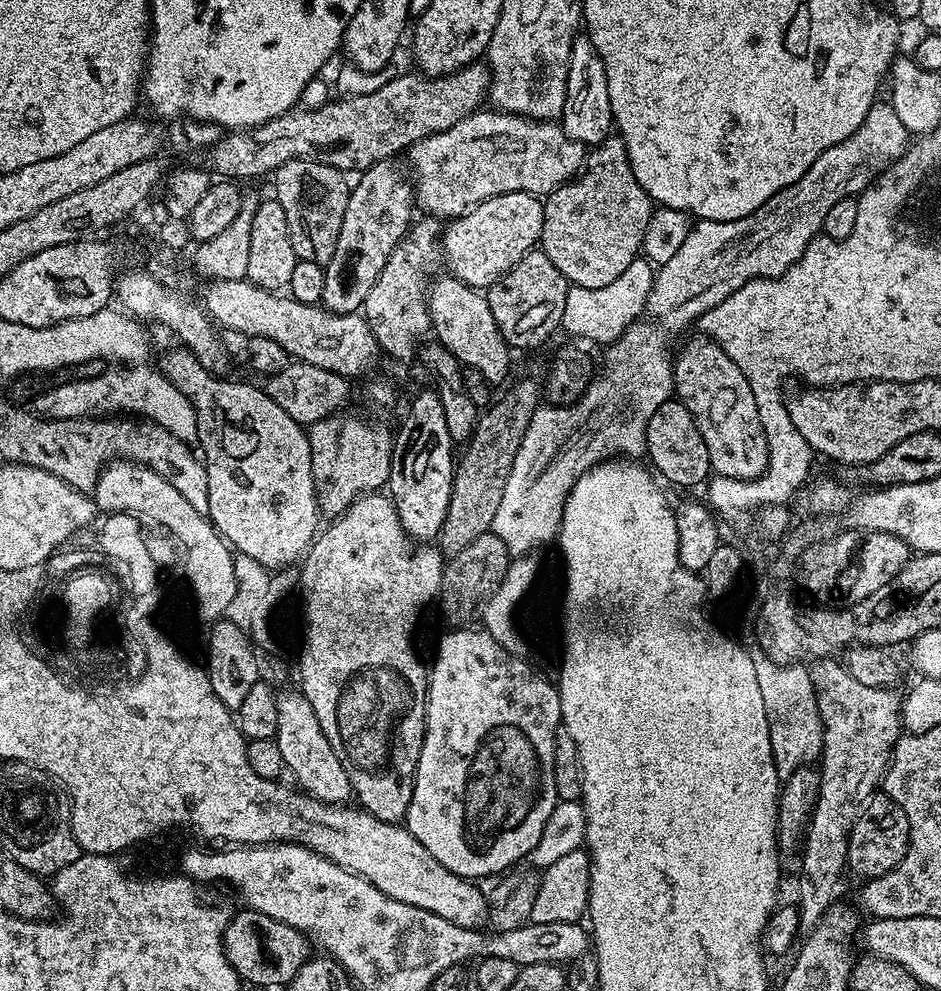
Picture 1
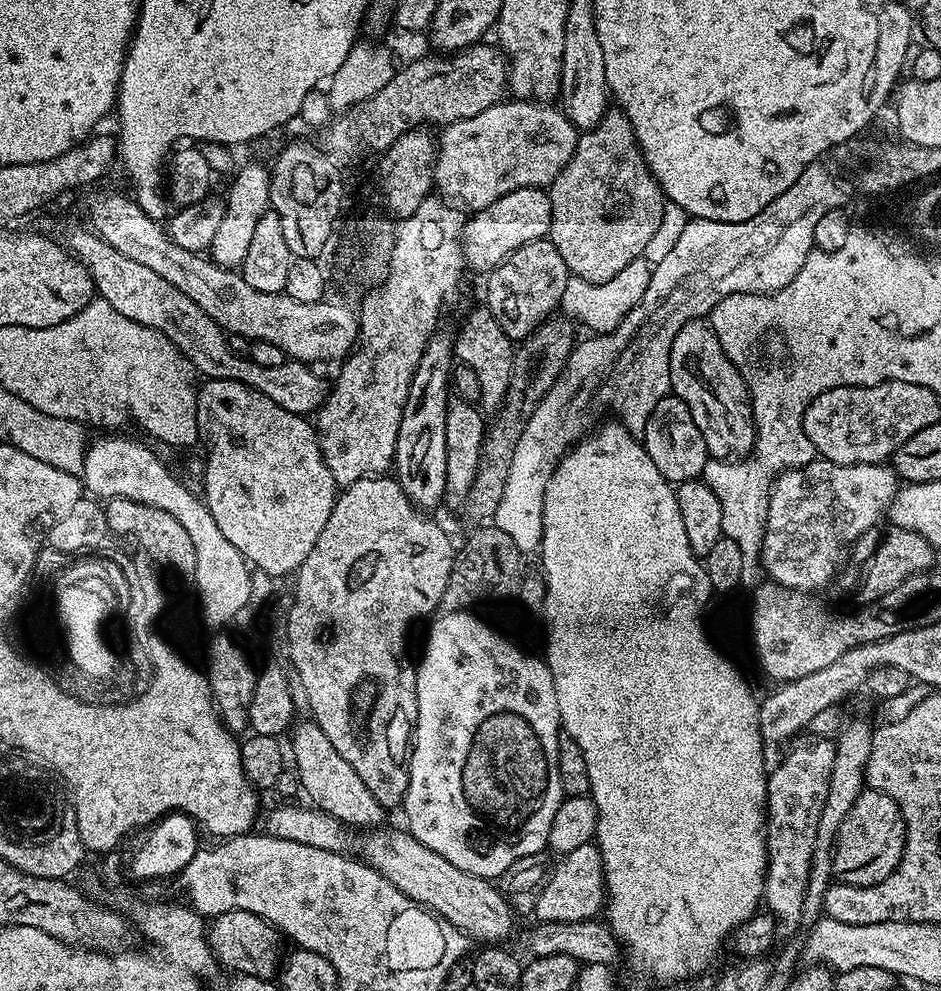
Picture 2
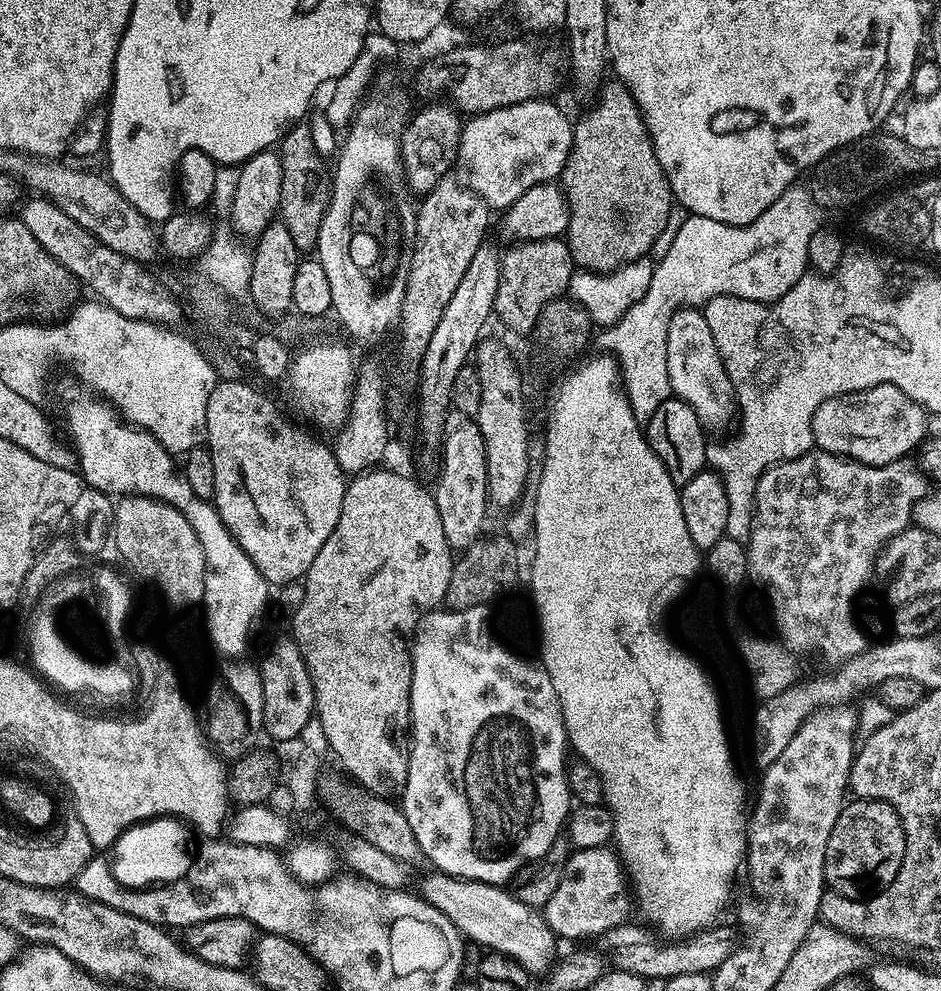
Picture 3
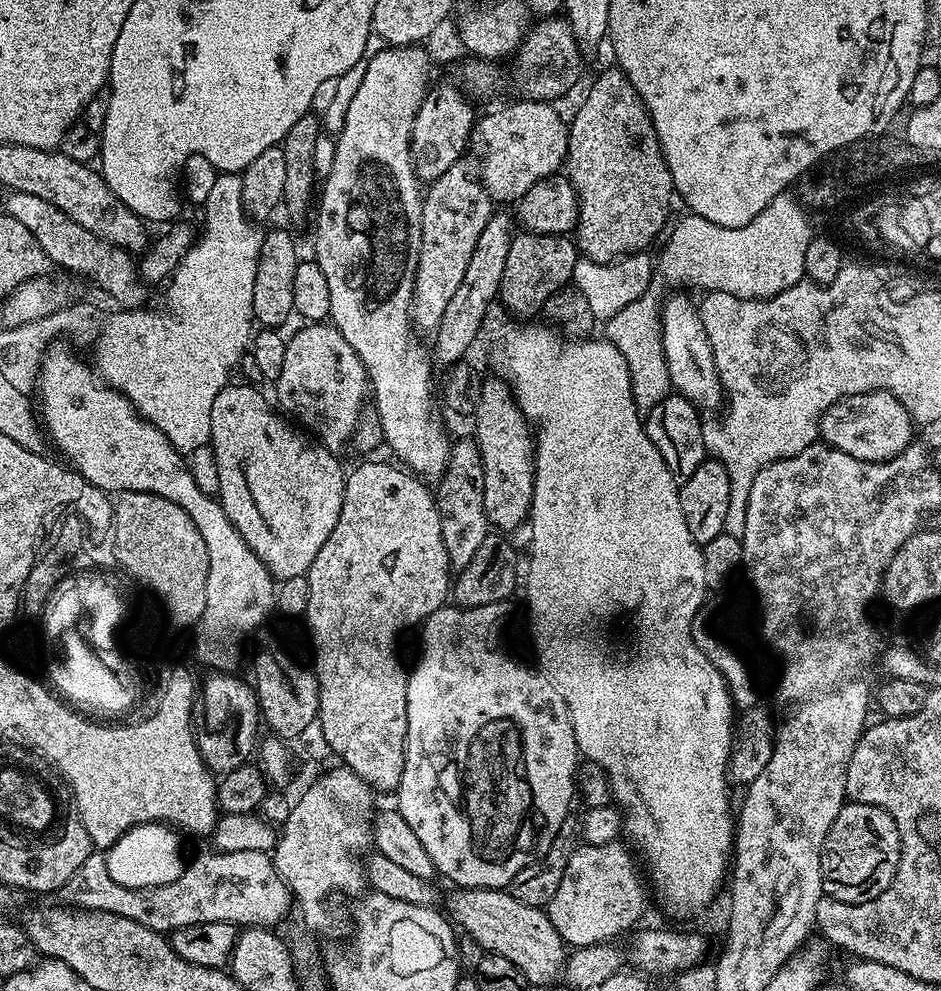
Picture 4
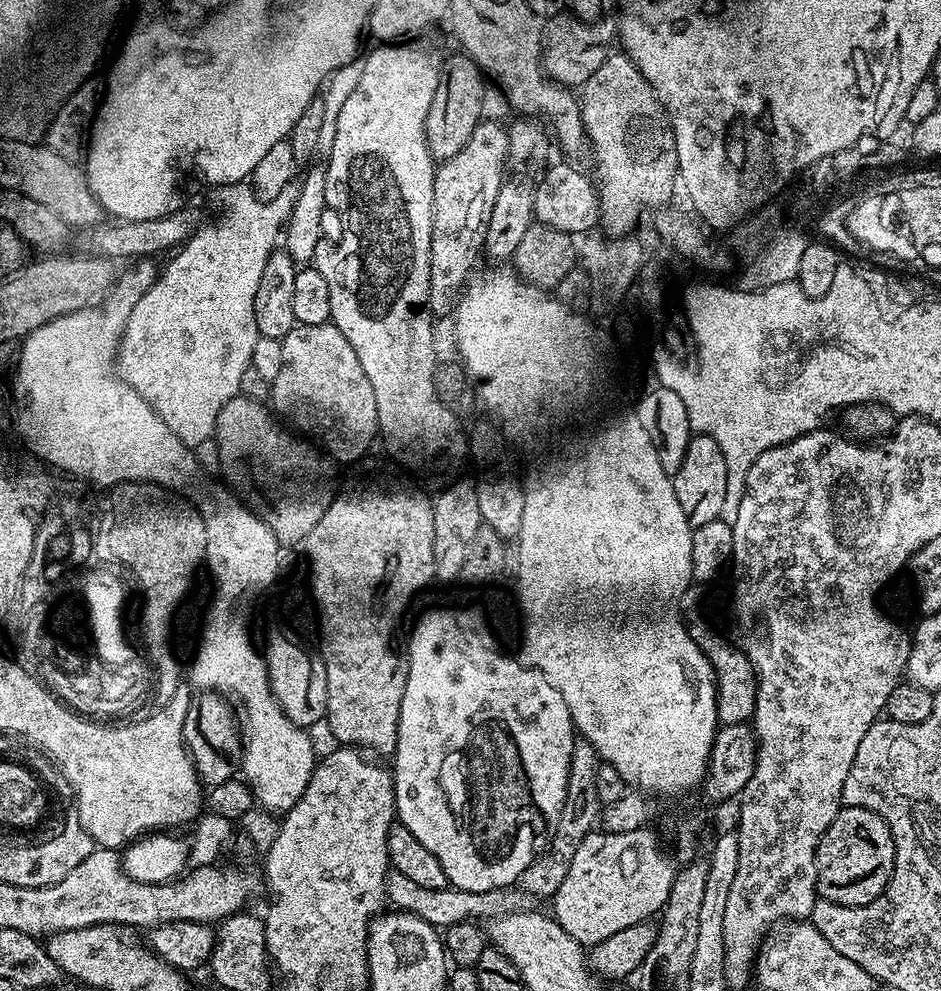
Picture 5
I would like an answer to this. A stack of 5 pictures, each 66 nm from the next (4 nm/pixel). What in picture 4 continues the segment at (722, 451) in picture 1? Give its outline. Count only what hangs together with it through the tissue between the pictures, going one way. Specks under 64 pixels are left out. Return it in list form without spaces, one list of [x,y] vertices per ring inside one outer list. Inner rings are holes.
[[[674,294],[661,305],[662,342],[664,357],[667,362],[671,387],[701,409],[714,408],[724,400],[723,384],[714,362],[713,347],[710,346],[709,335],[702,323],[699,307],[684,294]]]

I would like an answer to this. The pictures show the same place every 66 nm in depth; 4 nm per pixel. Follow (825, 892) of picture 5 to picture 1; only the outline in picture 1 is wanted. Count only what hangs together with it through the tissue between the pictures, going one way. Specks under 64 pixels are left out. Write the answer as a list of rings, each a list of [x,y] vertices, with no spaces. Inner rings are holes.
[[[877,790],[865,801],[852,824],[852,832],[848,836],[847,867],[853,868],[863,878],[886,874],[902,862],[909,838],[910,822],[906,818],[906,810],[902,810],[902,806],[898,806],[898,802],[883,790]]]

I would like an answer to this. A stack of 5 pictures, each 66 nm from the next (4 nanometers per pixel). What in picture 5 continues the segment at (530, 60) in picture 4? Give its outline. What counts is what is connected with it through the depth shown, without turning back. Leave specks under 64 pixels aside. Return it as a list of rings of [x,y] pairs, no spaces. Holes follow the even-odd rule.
[[[563,10],[551,17],[544,29],[544,47],[542,63],[544,73],[555,82],[563,84],[569,90],[579,89],[598,71],[598,66],[606,62],[618,40],[618,24],[615,19],[597,18],[591,22],[581,20],[570,10]]]

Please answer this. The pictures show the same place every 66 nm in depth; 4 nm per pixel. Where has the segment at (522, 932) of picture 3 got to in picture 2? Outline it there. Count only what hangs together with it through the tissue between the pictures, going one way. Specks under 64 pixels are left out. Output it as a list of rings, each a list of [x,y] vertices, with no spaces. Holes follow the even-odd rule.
[[[372,830],[365,835],[368,837],[364,840],[363,859],[383,874],[402,894],[406,894],[416,904],[423,904],[441,920],[450,921],[473,941],[504,942],[511,934],[514,919],[512,905],[491,879],[458,870],[454,862],[446,862],[442,854],[434,854],[434,850],[422,846],[422,842],[415,840],[407,830],[380,831],[384,830]]]

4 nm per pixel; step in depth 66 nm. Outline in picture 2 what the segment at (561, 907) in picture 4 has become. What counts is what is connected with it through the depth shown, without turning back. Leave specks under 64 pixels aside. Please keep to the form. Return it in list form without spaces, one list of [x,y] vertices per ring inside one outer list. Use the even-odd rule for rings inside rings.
[[[595,843],[586,846],[578,846],[578,850],[570,850],[559,857],[556,869],[548,881],[543,881],[540,889],[540,897],[536,903],[534,913],[535,919],[540,922],[582,922],[601,915],[606,904],[606,893],[604,891],[604,867],[600,850]]]

